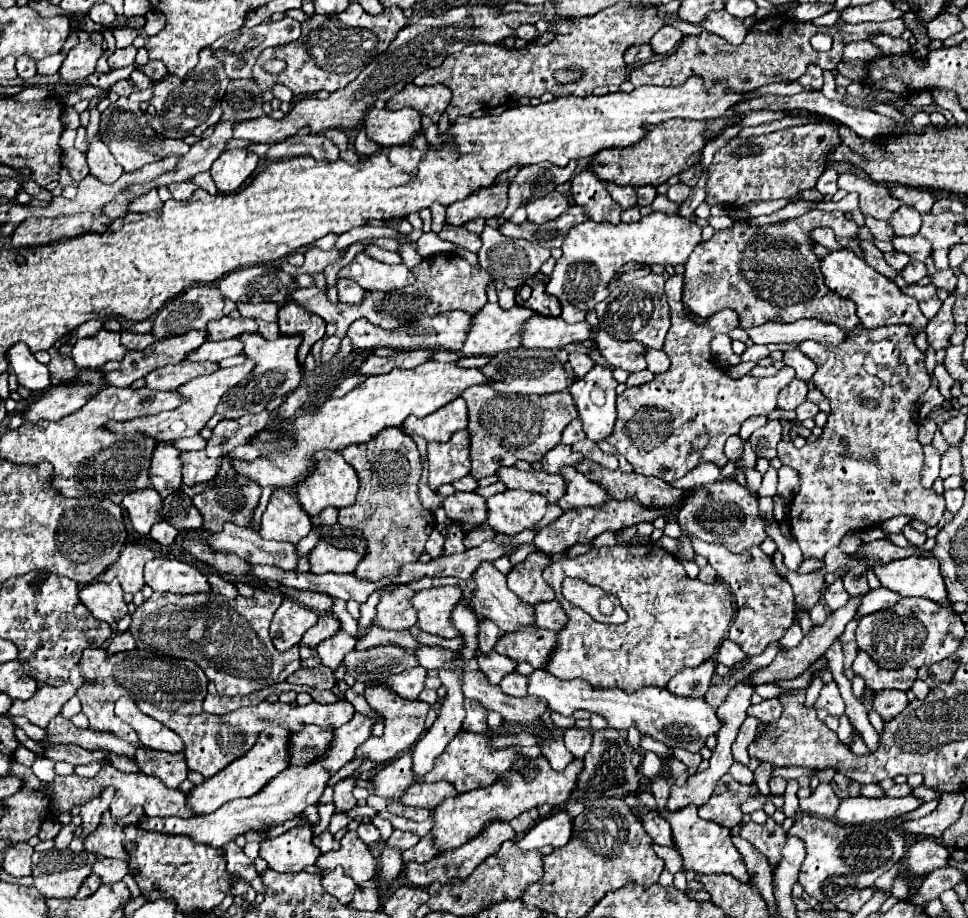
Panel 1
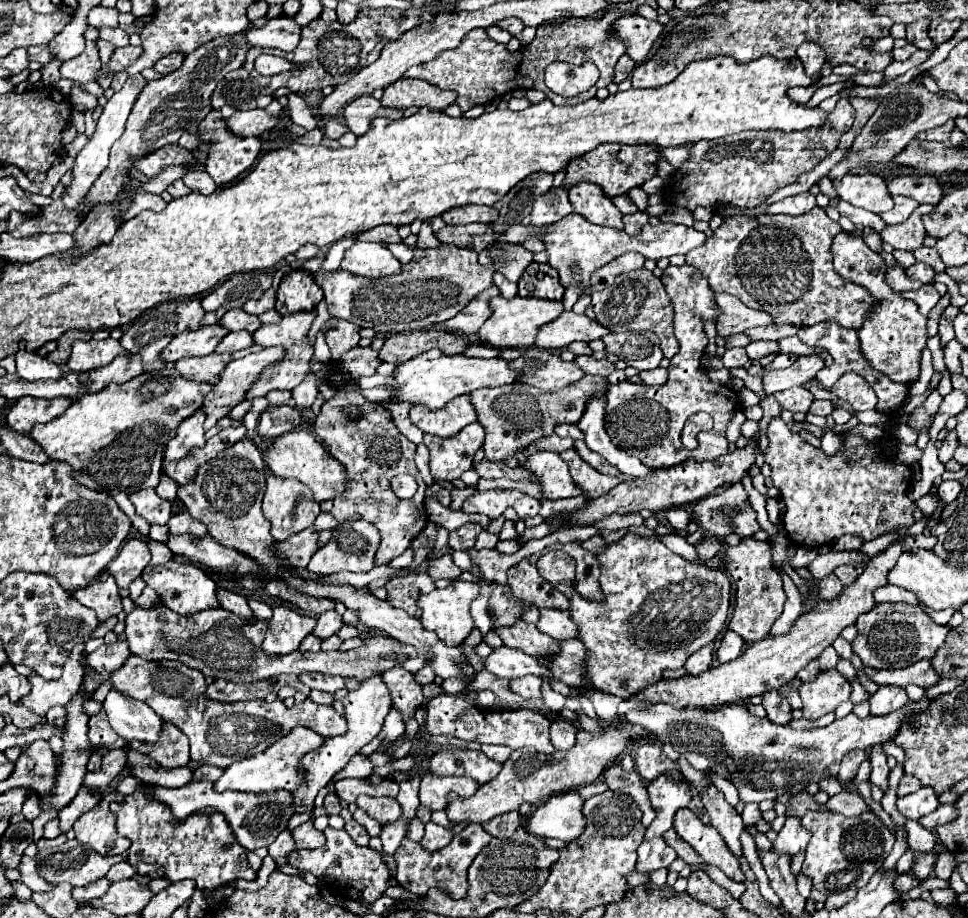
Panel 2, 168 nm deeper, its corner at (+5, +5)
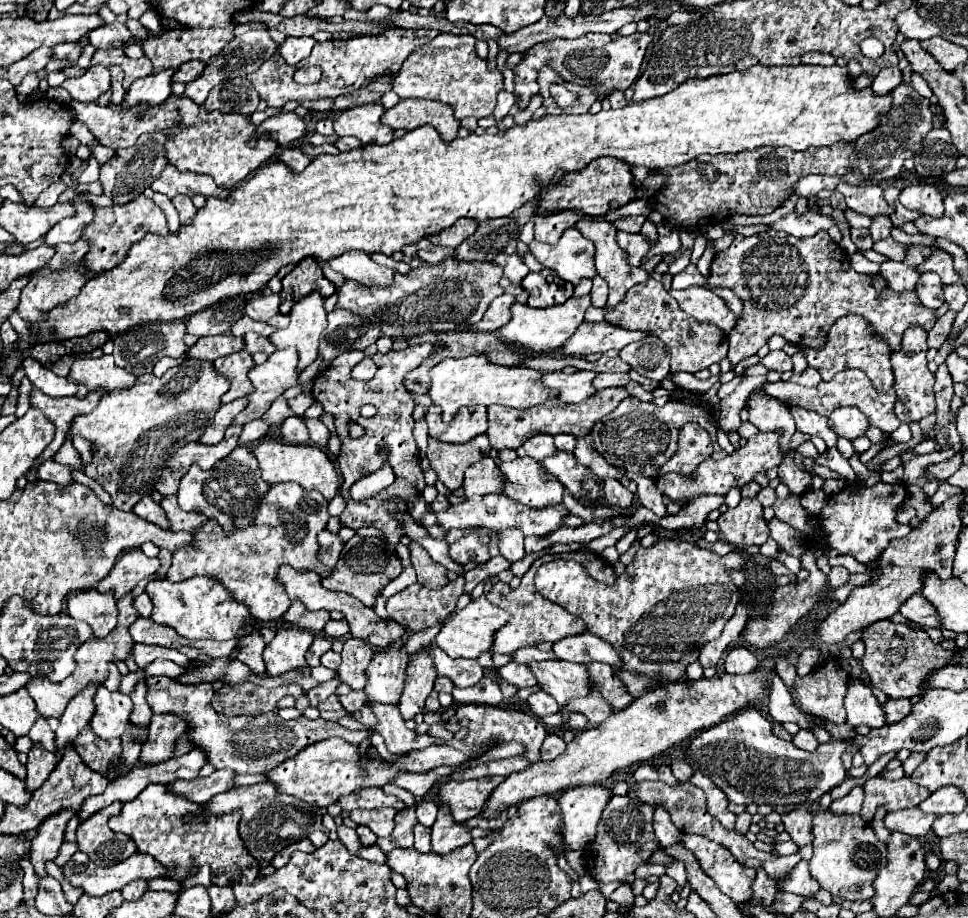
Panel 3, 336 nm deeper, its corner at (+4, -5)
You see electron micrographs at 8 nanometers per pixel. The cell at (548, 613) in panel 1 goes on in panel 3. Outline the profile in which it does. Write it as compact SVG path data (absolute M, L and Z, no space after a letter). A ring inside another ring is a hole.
M583 632L583 634L575 634L575 636L567 636L561 638L557 642L553 642L553 652L557 658L563 660L571 660L571 662L605 662L609 666L617 666L621 664L619 654L615 652L615 648L611 648L611 644L607 644L605 640L601 640L599 636L591 634L591 632Z

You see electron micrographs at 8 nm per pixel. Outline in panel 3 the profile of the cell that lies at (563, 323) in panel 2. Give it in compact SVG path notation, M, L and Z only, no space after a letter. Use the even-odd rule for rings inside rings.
M581 322L575 334L559 348L563 356L587 356L593 352L607 352L607 350L621 350L623 346L641 340L643 332L631 332L617 326L611 326L607 322L589 324Z

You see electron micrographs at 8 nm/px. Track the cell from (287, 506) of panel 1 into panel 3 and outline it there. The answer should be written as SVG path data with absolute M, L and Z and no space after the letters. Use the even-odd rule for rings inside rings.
M275 484L263 498L253 526L235 530L231 536L225 536L219 524L209 520L193 534L195 540L199 540L195 548L173 552L173 564L167 578L181 582L191 576L211 576L223 584L235 600L243 602L253 618L263 622L277 620L289 608L287 594L275 582L275 572L281 564L289 564L297 570L313 570L319 576L327 576L331 572L317 562L317 534L329 520L327 504L329 502L319 492L307 492L299 484Z

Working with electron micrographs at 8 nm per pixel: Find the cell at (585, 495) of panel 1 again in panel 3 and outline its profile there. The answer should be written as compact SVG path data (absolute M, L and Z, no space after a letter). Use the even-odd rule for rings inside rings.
M517 458L515 462L501 462L499 470L505 476L505 494L529 508L547 508L563 502L563 482L547 472L541 462L533 458Z

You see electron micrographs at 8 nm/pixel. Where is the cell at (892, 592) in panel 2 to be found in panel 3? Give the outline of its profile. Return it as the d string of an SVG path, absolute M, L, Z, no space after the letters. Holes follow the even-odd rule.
M913 594L909 600L905 600L899 608L899 612L903 614L905 620L923 626L923 628L939 628L939 616L935 616L935 608L931 608L931 604L927 600L923 600L923 596Z

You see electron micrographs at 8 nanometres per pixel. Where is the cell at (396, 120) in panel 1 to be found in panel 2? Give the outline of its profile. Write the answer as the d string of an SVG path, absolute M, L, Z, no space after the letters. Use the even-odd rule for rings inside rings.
M360 96L360 98L352 100L348 106L344 106L342 116L344 116L350 132L354 132L356 136L362 136L362 134L366 134L366 130L370 128L374 118L384 116L390 120L398 120L398 118L402 118L402 110L384 108L380 104L380 100L376 100L374 96Z

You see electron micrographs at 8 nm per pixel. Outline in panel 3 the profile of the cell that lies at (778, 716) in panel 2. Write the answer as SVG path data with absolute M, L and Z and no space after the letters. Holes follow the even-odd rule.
M799 730L797 734L793 734L793 744L797 744L801 750L815 750L817 748L817 740L809 730Z

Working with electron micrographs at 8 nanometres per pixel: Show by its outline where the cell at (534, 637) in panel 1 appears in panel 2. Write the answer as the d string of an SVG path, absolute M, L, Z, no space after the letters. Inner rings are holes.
M566 640L562 642L562 652L556 654L554 658L542 660L540 664L552 670L552 674L562 680L568 686L588 686L584 678L584 662L586 662L586 648L582 646L580 640Z

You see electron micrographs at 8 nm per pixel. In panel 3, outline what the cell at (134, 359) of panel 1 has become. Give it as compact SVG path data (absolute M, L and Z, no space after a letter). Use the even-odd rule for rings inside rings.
M221 334L221 336L205 336L199 338L189 350L187 358L197 358L197 360L217 360L221 356L229 356L233 352L243 350L243 338L235 338L231 334Z

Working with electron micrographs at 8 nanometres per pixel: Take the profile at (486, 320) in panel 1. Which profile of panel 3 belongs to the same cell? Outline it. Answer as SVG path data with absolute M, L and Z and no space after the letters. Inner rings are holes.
M589 296L569 298L565 304L551 306L551 308L531 308L527 304L515 304L515 306L511 306L513 318L505 326L499 328L499 334L501 334L503 342L515 344L515 348L519 348L519 350L533 352L533 354L543 354L543 352L547 354L547 352L553 352L559 346L563 346L565 340L569 336L573 336L577 324L583 322L583 314L589 306L591 306Z

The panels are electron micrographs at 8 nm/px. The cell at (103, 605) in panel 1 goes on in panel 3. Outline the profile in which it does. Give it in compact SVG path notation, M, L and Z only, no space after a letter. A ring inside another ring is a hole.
M87 590L71 596L67 600L67 612L75 620L83 620L93 628L95 638L105 638L117 626L117 600L111 592L101 594L97 590Z

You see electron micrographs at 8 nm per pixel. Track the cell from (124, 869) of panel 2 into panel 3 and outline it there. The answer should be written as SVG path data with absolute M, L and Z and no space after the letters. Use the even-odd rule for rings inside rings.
M131 880L123 890L123 898L125 900L137 900L139 896L143 896L143 892L147 892L147 882L145 880Z

